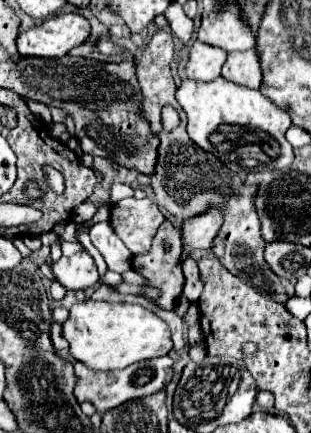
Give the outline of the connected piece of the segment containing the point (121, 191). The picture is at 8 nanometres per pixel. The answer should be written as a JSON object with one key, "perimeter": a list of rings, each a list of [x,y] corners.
{"perimeter":[[[112,185],[112,189],[110,189],[112,193],[110,193],[110,201],[112,201],[112,205],[116,203],[116,201],[120,201],[120,199],[126,199],[126,197],[134,197],[134,189],[130,187],[130,185]]]}

